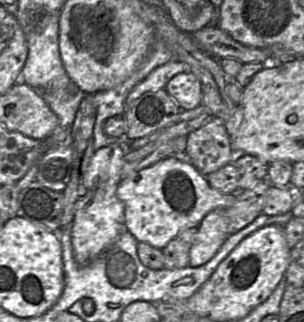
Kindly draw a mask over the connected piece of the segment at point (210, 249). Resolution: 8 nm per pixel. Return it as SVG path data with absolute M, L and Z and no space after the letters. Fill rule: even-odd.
M215 209L202 219L189 252L190 267L199 267L211 260L227 239L225 211Z

